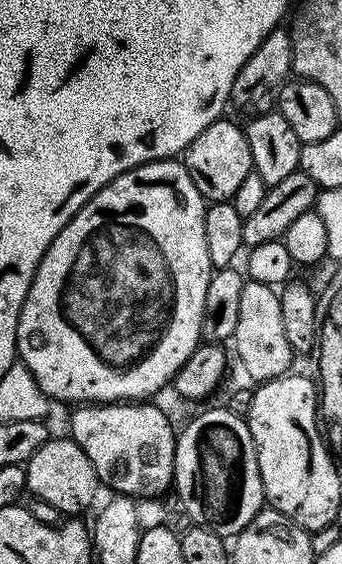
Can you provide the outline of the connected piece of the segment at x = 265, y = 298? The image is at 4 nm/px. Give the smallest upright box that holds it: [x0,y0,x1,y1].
[232,281,296,381]

